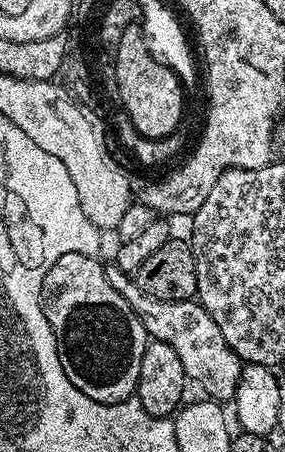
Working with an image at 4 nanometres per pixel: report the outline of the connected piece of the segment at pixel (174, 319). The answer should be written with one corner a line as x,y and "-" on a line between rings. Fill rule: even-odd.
117,265
106,267
108,285
120,293
128,301
130,308
140,317
147,336
155,343
167,343
176,349
180,362
184,365
184,373
191,384
199,383
211,400
233,400
243,362
224,341
224,333
220,333
220,325
212,321
212,317
201,303
185,299
184,301
160,301
139,289
137,282

